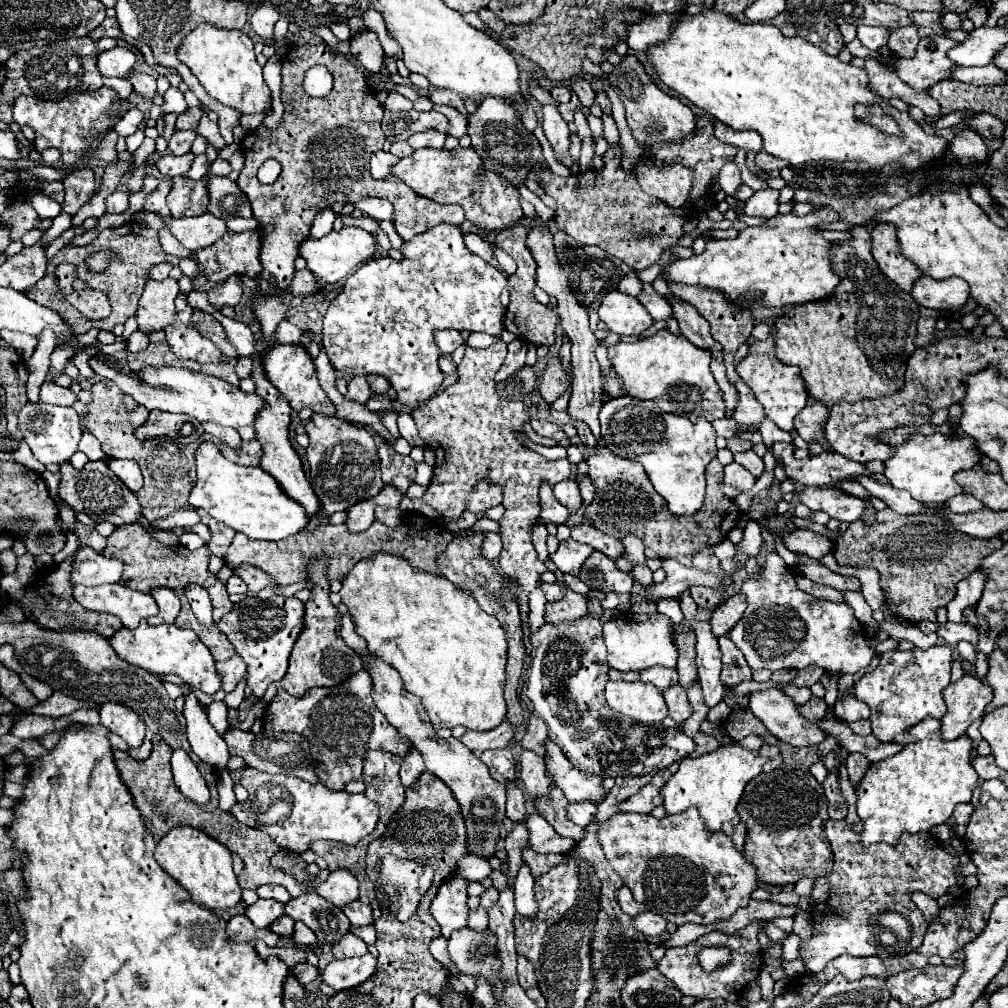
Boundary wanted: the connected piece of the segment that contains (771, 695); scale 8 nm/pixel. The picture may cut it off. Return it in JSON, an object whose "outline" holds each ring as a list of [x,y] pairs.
{"outline":[[[783,690],[753,692],[749,708],[773,736],[791,746],[817,746],[827,738],[821,728],[801,716],[795,702]]]}

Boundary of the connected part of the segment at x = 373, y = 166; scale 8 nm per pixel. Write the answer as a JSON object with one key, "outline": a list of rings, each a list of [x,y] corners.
{"outline":[[[383,150],[371,154],[371,162],[369,162],[371,176],[373,176],[373,178],[379,178],[379,180],[385,180],[385,178],[391,174],[391,172],[389,172],[391,164],[395,164],[397,160],[399,160],[397,156],[393,156],[393,154],[389,154],[389,152],[383,152]]]}

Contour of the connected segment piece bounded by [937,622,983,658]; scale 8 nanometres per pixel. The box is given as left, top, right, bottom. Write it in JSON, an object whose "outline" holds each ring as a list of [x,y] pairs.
{"outline":[[[947,622],[945,626],[941,626],[937,630],[937,634],[949,644],[949,646],[957,646],[959,640],[967,640],[975,646],[975,652],[977,652],[977,658],[983,656],[983,652],[977,648],[977,640],[979,640],[979,632],[975,626],[971,624],[953,624],[953,622]]]}

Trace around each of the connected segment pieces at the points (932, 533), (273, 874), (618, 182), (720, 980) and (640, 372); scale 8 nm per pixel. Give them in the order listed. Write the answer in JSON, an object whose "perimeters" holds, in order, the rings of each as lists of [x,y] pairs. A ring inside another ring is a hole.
{"perimeters":[[[[891,508],[879,512],[879,518],[873,526],[865,526],[863,520],[849,524],[849,528],[835,542],[835,558],[845,566],[873,566],[881,574],[881,588],[885,594],[885,606],[891,616],[905,622],[921,622],[921,620],[937,620],[937,610],[945,608],[957,592],[957,582],[981,566],[981,560],[993,552],[991,540],[963,536],[955,532],[951,524],[939,524],[939,520],[915,520],[915,516],[895,516]]],[[[153,736],[153,752],[151,752],[151,756],[147,760],[143,760],[143,762],[133,760],[123,750],[113,750],[113,758],[115,758],[115,766],[119,770],[119,776],[121,776],[123,784],[127,786],[127,790],[131,792],[131,796],[135,800],[135,806],[141,812],[143,822],[149,828],[149,832],[153,836],[157,836],[157,838],[163,838],[175,826],[193,826],[193,828],[199,828],[205,834],[209,834],[211,838],[215,838],[217,842],[221,842],[223,846],[227,846],[231,852],[239,854],[243,858],[245,870],[239,876],[239,886],[241,888],[257,890],[263,884],[279,884],[279,886],[287,888],[287,892],[293,898],[299,898],[301,894],[305,894],[307,886],[301,884],[301,882],[297,882],[297,878],[293,874],[287,874],[287,872],[271,866],[269,860],[281,848],[265,832],[253,830],[253,828],[247,828],[247,826],[239,824],[229,812],[223,812],[219,808],[219,794],[217,794],[217,788],[215,788],[217,786],[217,774],[215,774],[215,770],[211,766],[199,764],[199,768],[203,772],[203,778],[205,778],[205,782],[210,790],[210,800],[207,804],[199,806],[193,800],[185,798],[177,790],[177,786],[173,782],[173,774],[171,774],[171,764],[169,764],[171,752],[173,752],[171,746],[167,742],[163,742],[163,740],[159,740],[157,736]]],[[[609,148],[605,154],[605,166],[601,170],[589,170],[585,174],[571,174],[567,178],[553,174],[551,170],[541,170],[539,178],[541,178],[541,188],[555,198],[557,202],[557,210],[555,210],[555,224],[559,230],[563,230],[565,234],[569,234],[571,238],[575,238],[581,244],[591,244],[591,246],[599,246],[602,250],[609,252],[612,256],[623,260],[625,264],[634,270],[644,270],[655,264],[661,258],[661,252],[669,246],[677,246],[679,244],[679,236],[683,236],[683,224],[687,218],[679,218],[675,216],[665,202],[661,202],[659,198],[653,198],[649,194],[645,194],[639,184],[635,174],[625,174],[625,170],[621,168],[621,158],[617,158],[615,154],[621,154],[621,148]],[[637,232],[651,232],[651,238],[637,238]]],[[[749,924],[731,936],[723,934],[723,932],[705,934],[705,936],[697,938],[695,942],[683,946],[683,948],[667,948],[665,956],[659,960],[657,970],[667,980],[671,980],[685,996],[693,996],[693,998],[719,998],[719,996],[723,996],[722,998],[729,1002],[736,1002],[741,997],[745,986],[759,976],[761,952],[759,952],[757,934],[759,934],[759,924]],[[709,942],[713,942],[713,946],[727,946],[731,950],[731,962],[727,966],[717,968],[711,974],[707,974],[697,960],[699,950],[705,946],[711,946]]],[[[663,328],[635,344],[619,342],[609,348],[609,360],[619,378],[623,378],[629,396],[639,400],[657,400],[661,402],[663,410],[685,416],[691,422],[697,422],[699,416],[707,418],[709,422],[725,416],[723,392],[709,368],[711,352],[697,348],[681,334],[673,334]]]]}

